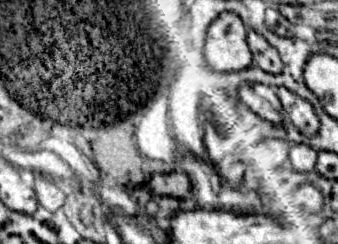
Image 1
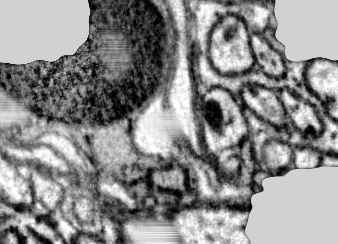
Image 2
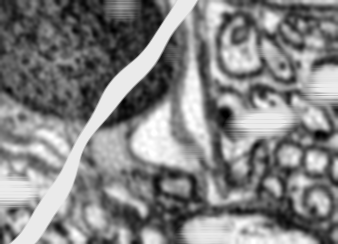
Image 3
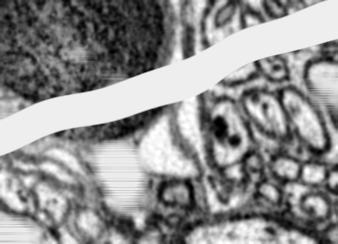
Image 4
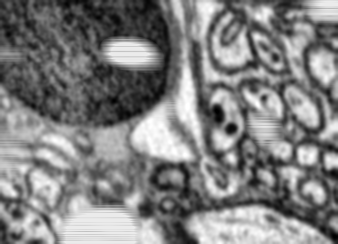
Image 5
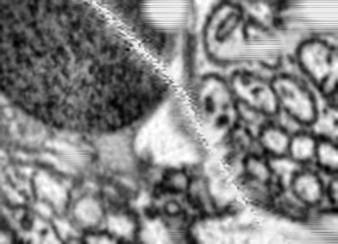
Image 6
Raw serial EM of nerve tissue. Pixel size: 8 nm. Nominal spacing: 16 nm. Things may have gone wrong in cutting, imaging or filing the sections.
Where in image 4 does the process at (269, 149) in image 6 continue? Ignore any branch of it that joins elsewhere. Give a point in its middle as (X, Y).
(286, 170)

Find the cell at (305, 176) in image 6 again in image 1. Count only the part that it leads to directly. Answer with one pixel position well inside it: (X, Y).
(309, 198)

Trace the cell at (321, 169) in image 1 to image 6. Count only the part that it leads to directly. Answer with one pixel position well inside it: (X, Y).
(330, 158)

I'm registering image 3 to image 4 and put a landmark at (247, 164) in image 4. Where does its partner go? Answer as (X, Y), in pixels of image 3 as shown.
(254, 154)

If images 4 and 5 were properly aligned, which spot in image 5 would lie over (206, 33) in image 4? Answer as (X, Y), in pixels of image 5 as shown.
(213, 51)

